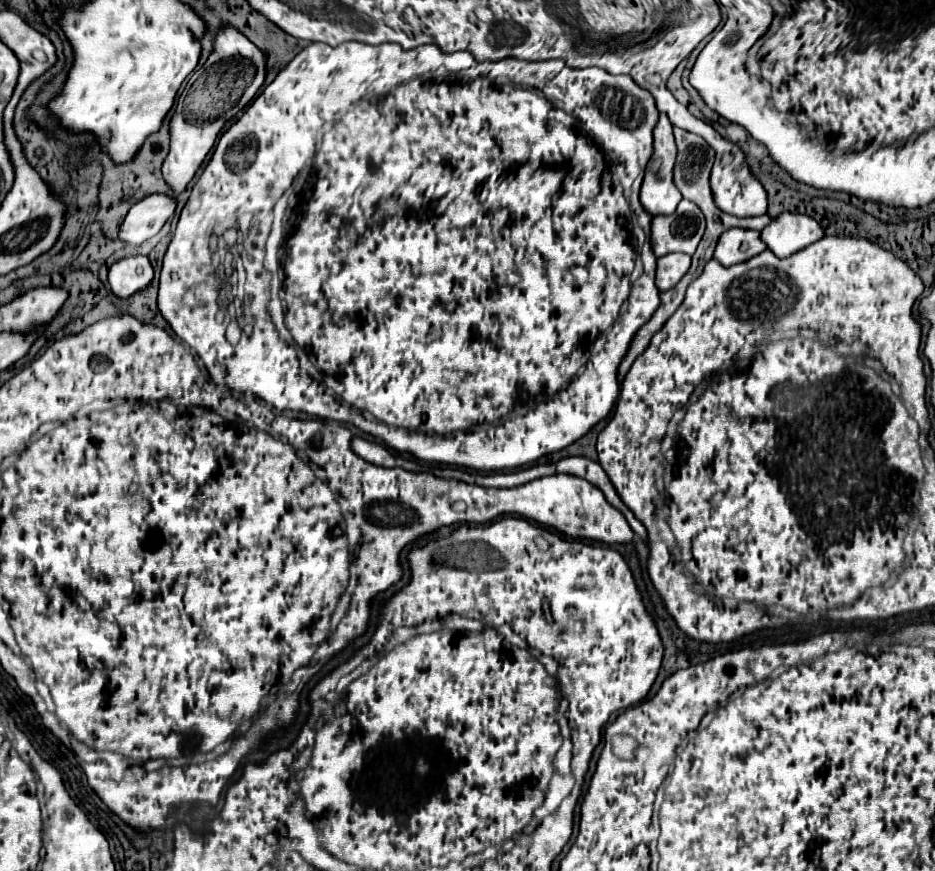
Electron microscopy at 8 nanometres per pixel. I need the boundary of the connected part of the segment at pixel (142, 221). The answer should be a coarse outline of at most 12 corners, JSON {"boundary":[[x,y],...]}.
{"boundary":[[149,194],[121,224],[119,240],[141,244],[175,214],[177,200]]}

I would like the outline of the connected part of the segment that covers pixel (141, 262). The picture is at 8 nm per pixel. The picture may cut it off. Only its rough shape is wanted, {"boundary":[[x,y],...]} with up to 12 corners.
{"boundary":[[147,256],[121,258],[109,268],[109,288],[127,298],[153,278]]}

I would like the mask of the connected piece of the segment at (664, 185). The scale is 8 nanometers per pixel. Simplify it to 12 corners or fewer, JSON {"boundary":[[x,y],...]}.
{"boundary":[[667,116],[653,134],[643,180],[643,208],[673,214],[683,200],[673,182],[677,144]]}

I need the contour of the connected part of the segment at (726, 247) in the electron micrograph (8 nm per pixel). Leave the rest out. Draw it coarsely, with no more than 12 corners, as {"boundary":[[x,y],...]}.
{"boundary":[[757,230],[721,234],[715,260],[733,266],[751,260],[767,244]]}

